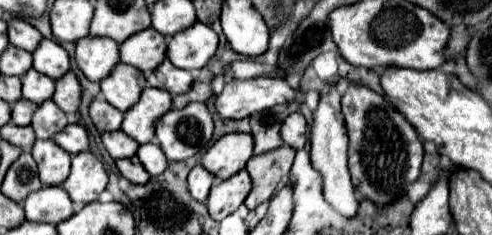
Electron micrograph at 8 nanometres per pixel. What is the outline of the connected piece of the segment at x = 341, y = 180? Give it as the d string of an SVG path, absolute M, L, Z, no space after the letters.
M337 84L329 86L329 92L323 92L319 98L319 104L313 112L313 124L311 124L311 162L323 176L323 196L325 200L345 218L355 216L359 202L353 192L353 184L347 170L347 130L339 106L341 94L337 92Z

